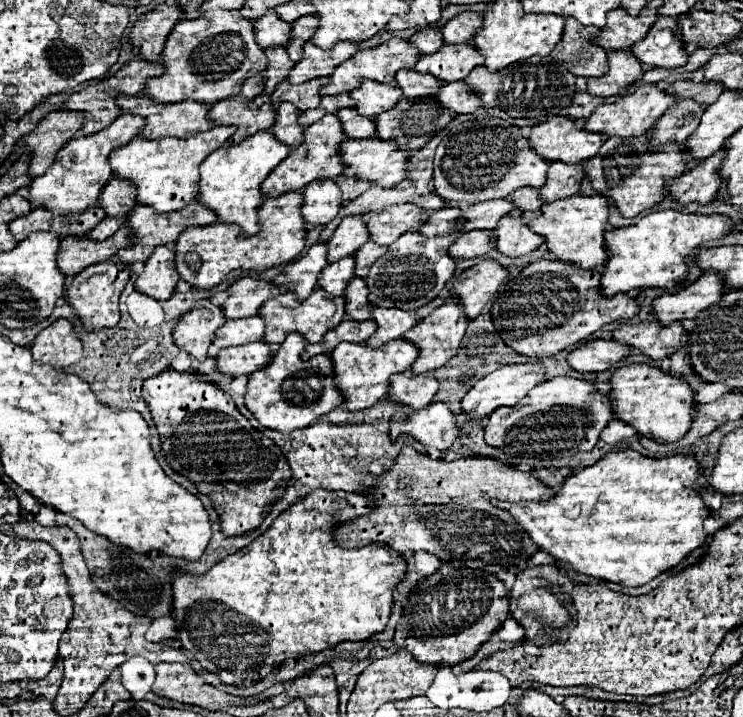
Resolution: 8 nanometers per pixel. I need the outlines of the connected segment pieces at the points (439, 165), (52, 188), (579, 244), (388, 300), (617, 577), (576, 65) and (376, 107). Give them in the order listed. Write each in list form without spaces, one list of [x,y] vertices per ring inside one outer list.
[[[464,122],[458,132],[450,132],[436,148],[434,192],[450,204],[478,204],[494,198],[506,198],[522,186],[540,188],[546,178],[548,162],[532,154],[518,126],[486,126],[482,122]]]
[[[120,114],[114,124],[110,124],[106,130],[92,134],[92,136],[80,136],[70,140],[62,152],[58,152],[56,162],[46,170],[44,176],[34,178],[32,186],[28,188],[30,202],[36,202],[38,206],[48,208],[52,214],[70,214],[70,212],[84,212],[92,206],[96,206],[98,196],[102,188],[110,182],[112,168],[110,168],[110,154],[122,146],[126,146],[130,140],[134,140],[142,128],[146,126],[142,116],[134,114]]]
[[[570,196],[544,204],[540,208],[540,218],[528,222],[530,230],[544,236],[546,248],[560,262],[576,264],[584,270],[594,270],[596,266],[606,264],[604,248],[604,228],[608,226],[608,200],[604,196]]]
[[[418,232],[402,234],[394,244],[388,246],[388,252],[370,266],[370,274],[366,278],[370,304],[380,308],[418,310],[432,302],[454,276],[456,262],[448,256],[448,248],[454,240],[454,234],[434,238],[426,238]]]
[[[634,450],[608,452],[594,466],[580,468],[570,476],[548,502],[500,502],[530,534],[532,542],[542,550],[556,556],[560,562],[570,564],[576,572],[594,576],[598,580],[616,582],[624,586],[648,584],[658,574],[678,566],[696,548],[702,548],[708,534],[704,532],[704,518],[712,514],[700,496],[702,466],[694,456],[668,456],[648,458]]]
[[[568,18],[562,42],[552,50],[552,58],[564,64],[576,76],[600,78],[608,70],[608,54],[596,44],[588,44],[600,34],[594,26],[582,26],[578,20]]]
[[[364,82],[358,90],[352,90],[350,96],[358,102],[358,114],[378,116],[390,106],[396,106],[402,98],[402,90],[398,86],[382,86],[378,82]]]

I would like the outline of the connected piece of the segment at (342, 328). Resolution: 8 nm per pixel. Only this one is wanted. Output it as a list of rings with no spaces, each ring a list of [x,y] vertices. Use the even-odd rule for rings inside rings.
[[[372,319],[366,320],[364,322],[350,322],[350,320],[344,320],[340,322],[334,330],[330,330],[318,344],[306,344],[308,346],[316,346],[316,354],[324,354],[326,350],[338,346],[340,342],[354,342],[354,344],[362,344],[365,342],[377,328],[376,322]],[[324,344],[324,346],[320,346]]]

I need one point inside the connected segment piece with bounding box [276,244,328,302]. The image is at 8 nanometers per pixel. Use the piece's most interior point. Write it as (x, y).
(300, 277)

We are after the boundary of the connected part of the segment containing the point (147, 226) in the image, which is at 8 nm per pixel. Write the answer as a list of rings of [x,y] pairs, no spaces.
[[[192,202],[186,210],[178,210],[178,212],[156,212],[152,210],[150,206],[134,206],[134,210],[130,212],[130,218],[128,218],[128,224],[132,226],[134,230],[134,236],[136,236],[136,244],[132,248],[126,248],[126,250],[120,250],[118,256],[122,262],[126,264],[134,264],[134,262],[146,262],[146,254],[150,256],[154,252],[156,246],[162,246],[162,244],[172,244],[178,240],[180,232],[184,232],[186,228],[190,226],[208,226],[208,224],[214,224],[218,220],[218,216],[202,206],[200,202]]]

